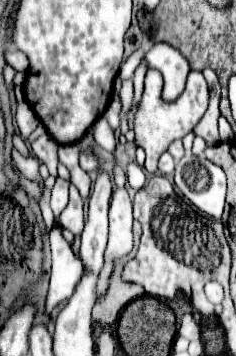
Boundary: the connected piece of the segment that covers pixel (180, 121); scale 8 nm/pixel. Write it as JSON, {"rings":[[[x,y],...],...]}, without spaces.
{"rings":[[[149,69],[147,75],[145,75],[143,95],[141,95],[141,101],[137,105],[137,113],[135,113],[135,121],[133,121],[133,131],[135,131],[135,141],[133,143],[145,151],[145,155],[147,155],[145,169],[149,173],[157,171],[157,161],[159,161],[161,153],[169,147],[171,141],[183,139],[187,133],[191,133],[191,129],[203,117],[203,113],[207,109],[207,101],[209,101],[209,89],[207,89],[207,83],[205,83],[201,71],[191,71],[187,75],[185,89],[175,101],[171,101],[171,103],[163,101],[161,91],[163,91],[161,73],[157,69]]]}

